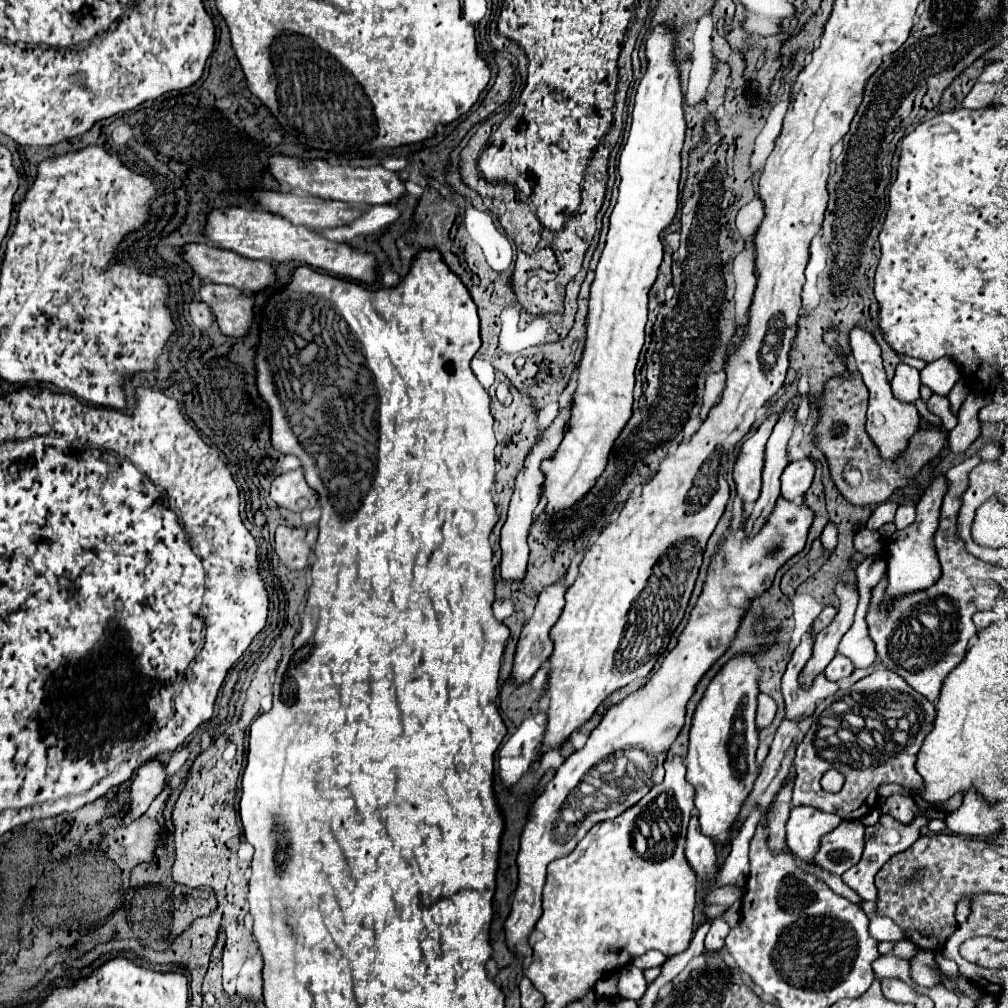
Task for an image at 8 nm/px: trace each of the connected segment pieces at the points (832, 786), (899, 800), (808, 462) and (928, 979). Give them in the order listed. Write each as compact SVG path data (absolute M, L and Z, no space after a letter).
M830 769L828 773L824 773L822 777L822 789L828 791L828 793L838 793L844 785L844 775L836 769Z
M896 793L886 799L886 803L882 805L882 813L888 813L896 821L908 825L908 821L912 821L912 817L916 817L920 813L920 807L916 805L916 801L910 795Z
M798 459L792 461L782 473L782 497L788 501L802 501L802 495L810 489L814 479L816 465L812 459Z
M918 951L918 955L912 959L912 977L922 987L934 987L942 983L942 979L936 973L936 961L934 955L928 951Z

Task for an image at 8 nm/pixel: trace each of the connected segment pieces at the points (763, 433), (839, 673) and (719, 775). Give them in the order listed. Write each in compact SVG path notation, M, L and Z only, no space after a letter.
M772 413L762 421L758 431L746 439L740 447L738 461L734 465L734 481L738 495L742 497L744 505L750 507L762 489L762 469L764 469L764 451L766 451L766 441L778 421L778 415Z
M836 655L836 657L828 663L828 667L826 667L824 675L828 675L828 677L830 677L830 681L840 681L840 679L850 677L850 675L852 675L852 671L854 671L854 663L852 663L848 657Z
M740 655L728 661L722 671L712 679L706 689L706 695L696 707L692 729L690 729L690 747L688 747L688 773L686 781L696 789L694 805L698 817L690 819L688 837L686 837L686 861L694 869L698 883L710 887L718 873L718 857L714 843L730 845L732 829L740 819L740 809L752 791L752 785L760 773L756 763L758 731L756 731L756 697L758 697L758 677L760 667L752 657Z

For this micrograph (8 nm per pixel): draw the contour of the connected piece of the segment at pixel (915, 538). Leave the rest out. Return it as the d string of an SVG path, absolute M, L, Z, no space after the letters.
M936 477L928 487L928 491L922 495L918 507L916 507L916 521L912 525L908 525L902 531L896 531L890 539L888 539L888 587L886 587L886 597L884 597L884 605L888 605L888 601L894 601L896 597L920 591L920 589L928 589L932 587L938 579L940 579L940 563L938 563L938 555L934 549L934 533L938 529L938 519L940 519L940 505L942 505L942 497L946 491L946 477Z

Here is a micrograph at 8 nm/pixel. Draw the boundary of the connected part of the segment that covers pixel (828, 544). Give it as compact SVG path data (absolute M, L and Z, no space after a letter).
M828 521L828 525L824 527L820 539L822 539L822 545L824 545L828 551L834 551L834 547L836 547L836 543L838 543L838 529L836 529L836 525L834 525L832 521Z

